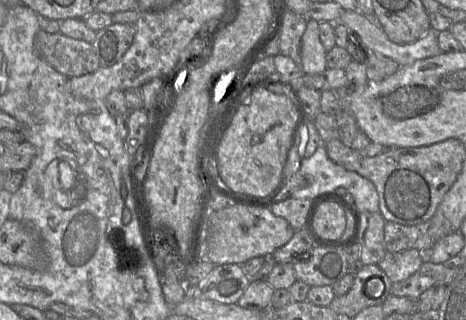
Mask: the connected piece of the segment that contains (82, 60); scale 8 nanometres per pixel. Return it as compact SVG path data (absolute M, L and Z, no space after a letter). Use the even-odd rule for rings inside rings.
M39 30L34 37L37 54L61 74L79 77L100 68L91 43L64 36L60 32Z

